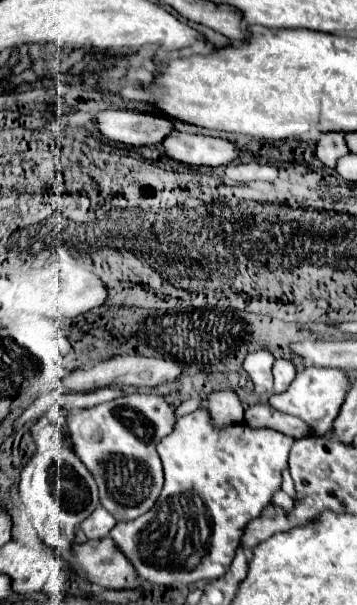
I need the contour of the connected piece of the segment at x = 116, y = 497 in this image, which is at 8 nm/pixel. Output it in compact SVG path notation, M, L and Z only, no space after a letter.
M127 394L123 398L97 404L93 408L85 408L81 412L69 414L65 422L57 424L57 434L63 434L63 438L71 444L71 450L75 456L87 466L87 470L93 474L97 486L99 486L99 500L109 514L117 522L133 520L141 514L145 514L155 500L161 494L163 488L163 466L159 460L159 454L155 450L157 442L173 432L175 426L175 410L165 402L159 394Z

